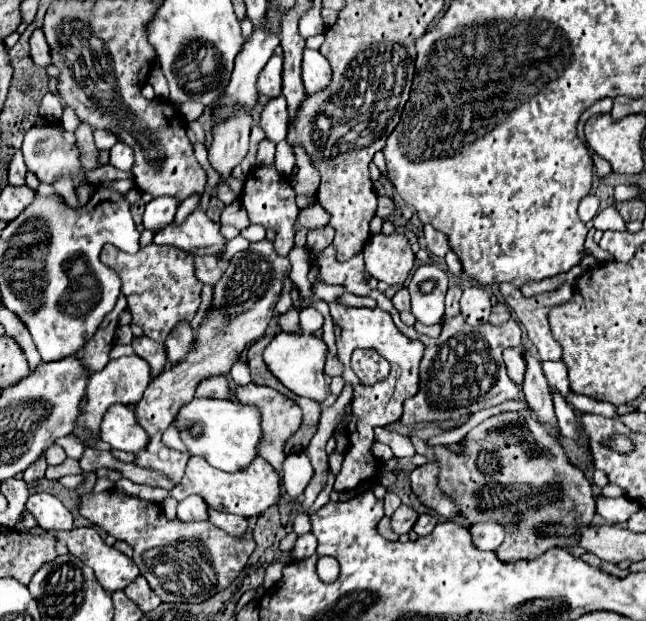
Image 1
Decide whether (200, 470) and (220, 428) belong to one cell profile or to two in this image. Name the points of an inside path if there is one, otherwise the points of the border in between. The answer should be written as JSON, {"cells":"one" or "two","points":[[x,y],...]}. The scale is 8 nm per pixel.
{"cells":"two","points":[[192,455],[200,456],[207,460],[211,466],[228,473],[243,471],[245,468],[250,467],[254,463],[255,458],[258,457]]}

